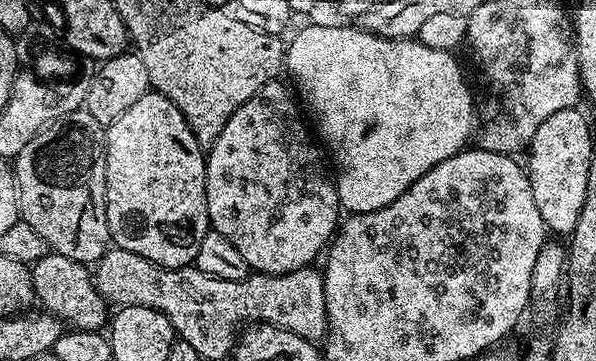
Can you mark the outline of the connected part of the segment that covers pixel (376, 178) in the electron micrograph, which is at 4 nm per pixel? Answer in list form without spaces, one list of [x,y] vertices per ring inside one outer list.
[[[308,24],[305,28],[297,30],[296,37],[292,41],[290,39],[287,41],[286,72],[292,75],[293,81],[291,80],[291,83],[302,101],[303,107],[307,111],[309,108],[313,118],[316,119],[317,129],[315,128],[315,131],[318,136],[318,131],[320,131],[321,137],[319,136],[319,139],[321,141],[324,139],[328,143],[328,148],[332,151],[337,166],[340,167],[337,172],[334,172],[334,183],[341,209],[345,213],[369,212],[370,210],[378,210],[382,206],[390,206],[394,202],[394,198],[398,198],[406,189],[414,186],[414,182],[418,182],[418,178],[422,178],[422,174],[426,174],[426,170],[438,166],[438,162],[446,162],[446,158],[450,158],[469,147],[471,140],[468,139],[471,136],[473,139],[478,132],[476,100],[472,97],[472,88],[468,85],[467,78],[464,77],[464,68],[455,60],[456,58],[453,53],[446,50],[430,50],[430,46],[423,44],[419,38],[391,40],[390,38],[382,38],[378,34],[365,32],[359,26],[339,28],[336,24]]]

